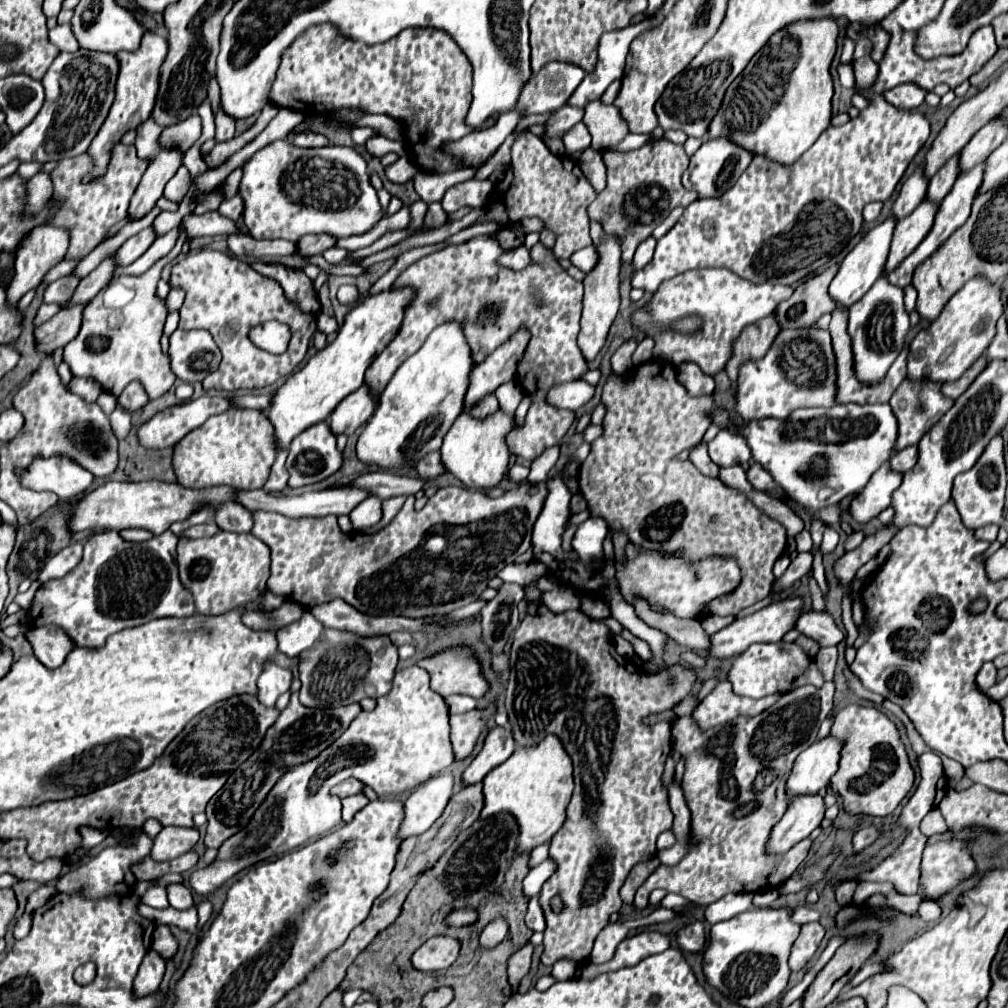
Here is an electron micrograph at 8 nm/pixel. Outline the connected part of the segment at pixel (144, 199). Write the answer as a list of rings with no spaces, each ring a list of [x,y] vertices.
[[[178,149],[160,151],[152,157],[152,161],[150,161],[146,173],[142,175],[142,181],[130,201],[128,215],[132,219],[140,219],[156,205],[156,201],[162,197],[164,185],[174,177],[174,173],[178,171],[180,165],[182,165],[182,153]]]

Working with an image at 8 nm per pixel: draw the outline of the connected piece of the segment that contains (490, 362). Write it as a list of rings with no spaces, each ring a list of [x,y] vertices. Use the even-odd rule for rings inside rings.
[[[520,327],[506,343],[494,349],[482,363],[474,365],[470,375],[470,389],[466,393],[466,409],[472,407],[482,395],[494,393],[502,383],[516,377],[516,367],[524,357],[530,331]]]

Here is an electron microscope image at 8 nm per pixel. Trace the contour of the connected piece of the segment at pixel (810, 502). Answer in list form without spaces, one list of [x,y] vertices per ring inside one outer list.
[[[836,405],[830,409],[810,407],[798,409],[790,415],[790,419],[758,419],[752,425],[744,425],[742,435],[750,443],[752,457],[758,461],[774,481],[786,489],[788,497],[798,501],[800,505],[816,511],[822,507],[830,507],[840,503],[844,497],[866,487],[872,473],[890,459],[894,439],[898,437],[898,423],[890,405]]]

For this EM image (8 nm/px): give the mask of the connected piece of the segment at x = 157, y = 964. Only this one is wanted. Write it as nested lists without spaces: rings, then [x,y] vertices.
[[[148,951],[138,969],[138,975],[134,979],[134,989],[132,989],[134,995],[138,995],[138,997],[152,995],[158,989],[162,977],[164,977],[164,971],[166,971],[164,959],[156,951]]]

